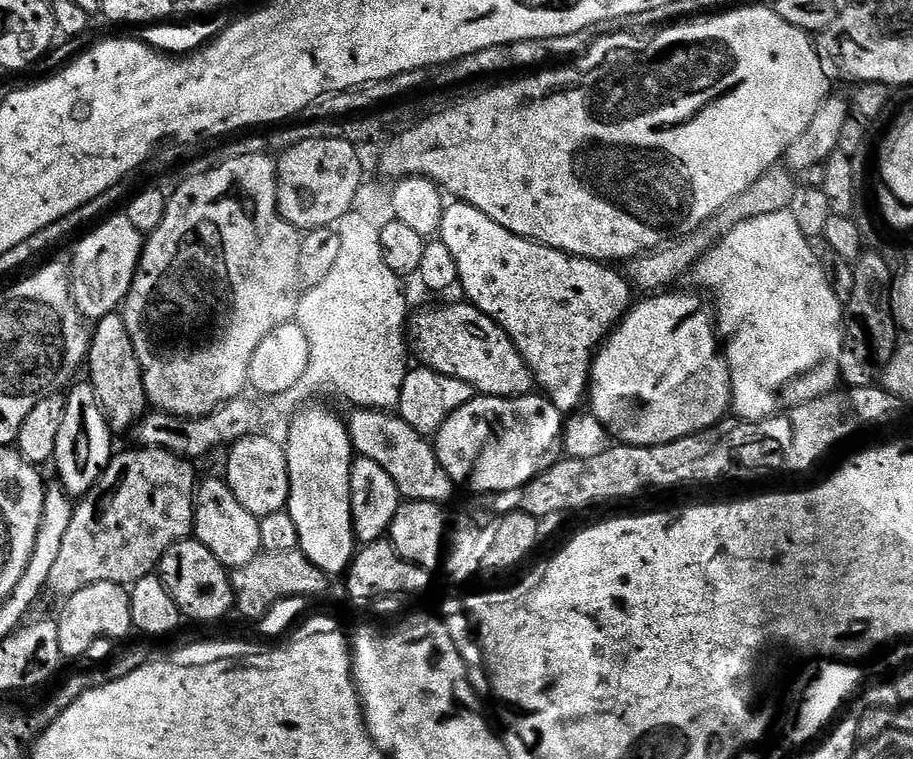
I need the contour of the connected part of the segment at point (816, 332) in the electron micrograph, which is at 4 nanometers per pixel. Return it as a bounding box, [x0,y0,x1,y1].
[694,211,844,422]

